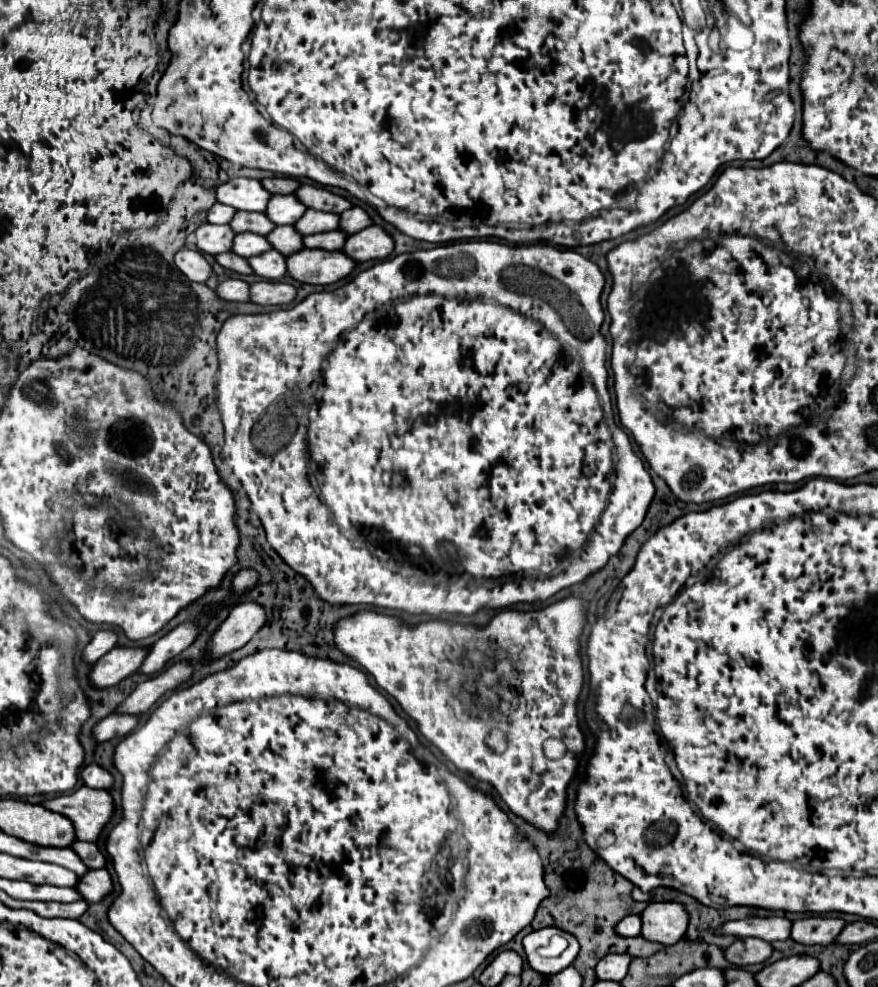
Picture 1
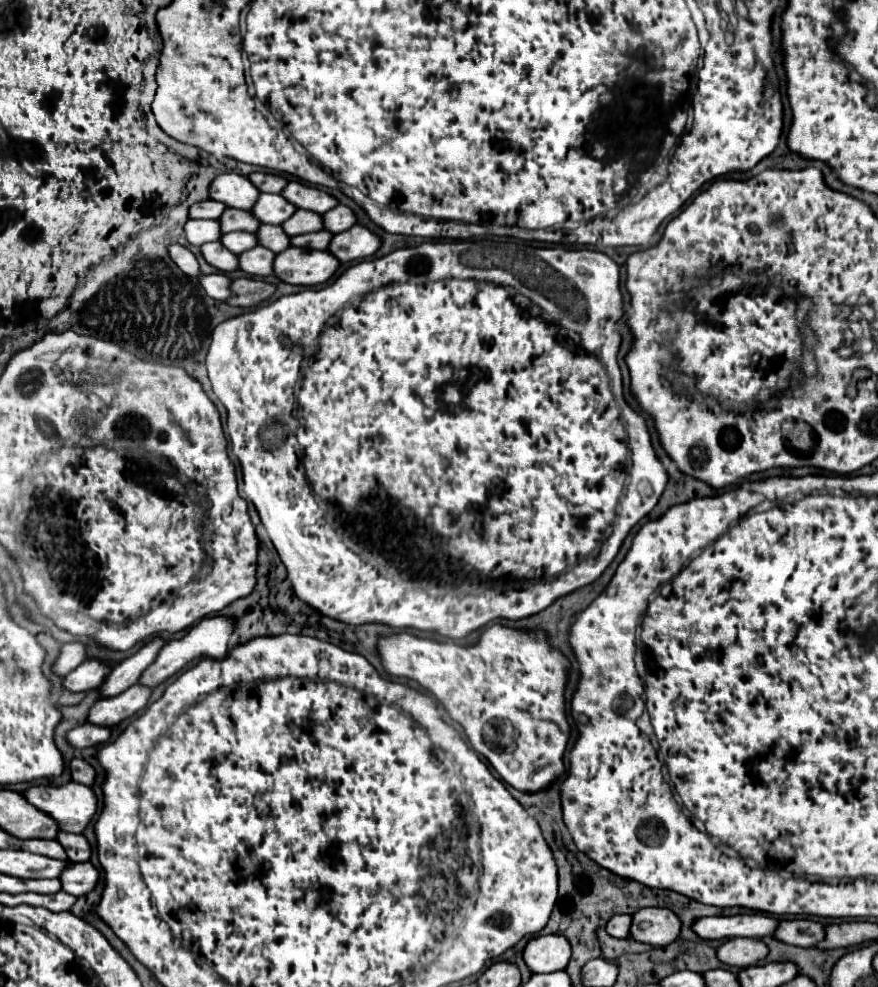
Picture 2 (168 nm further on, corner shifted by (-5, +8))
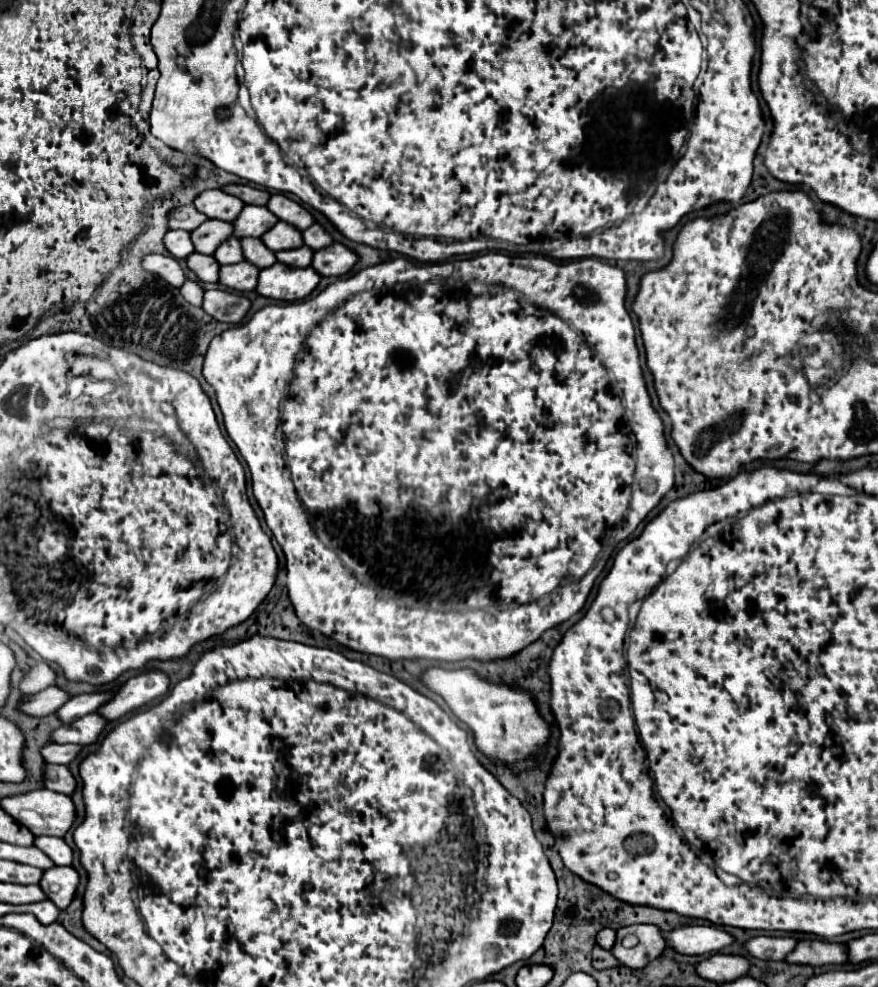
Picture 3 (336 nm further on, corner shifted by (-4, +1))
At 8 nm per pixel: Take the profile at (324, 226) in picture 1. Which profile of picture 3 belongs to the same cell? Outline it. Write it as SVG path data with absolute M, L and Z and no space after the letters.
M278 221L262 235L262 243L274 253L286 251L286 249L298 249L298 245L302 245L302 235L298 229L290 229L290 225L286 225L284 221Z

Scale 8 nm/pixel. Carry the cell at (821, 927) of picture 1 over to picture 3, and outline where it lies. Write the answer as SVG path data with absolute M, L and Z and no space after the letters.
M758 935L752 937L744 943L744 949L756 957L756 959L764 959L764 961L782 961L786 957L786 953L790 953L796 945L796 939L790 937L766 937L766 935Z

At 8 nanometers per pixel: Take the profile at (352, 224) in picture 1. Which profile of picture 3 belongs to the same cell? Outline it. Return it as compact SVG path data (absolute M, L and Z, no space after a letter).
M312 225L308 229L302 231L302 239L304 239L304 245L310 247L312 251L318 251L318 249L324 249L328 245L332 245L332 237L328 231L324 231L320 225Z

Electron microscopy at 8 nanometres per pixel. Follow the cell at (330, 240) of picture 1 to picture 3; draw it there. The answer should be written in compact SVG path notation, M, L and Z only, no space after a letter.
M298 247L298 249L290 249L290 251L278 251L274 255L276 255L276 261L280 261L284 265L304 269L304 267L308 267L312 263L314 251L306 249L306 247Z

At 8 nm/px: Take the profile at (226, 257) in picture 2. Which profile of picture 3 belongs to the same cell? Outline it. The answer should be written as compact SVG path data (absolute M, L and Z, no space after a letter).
M192 253L186 257L186 265L190 271L196 273L196 277L204 283L216 283L218 281L218 269L220 265L216 265L212 255L202 257L200 253Z

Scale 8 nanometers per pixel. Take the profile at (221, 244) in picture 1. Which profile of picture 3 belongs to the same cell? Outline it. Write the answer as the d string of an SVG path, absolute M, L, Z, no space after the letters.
M166 231L164 247L174 259L186 259L190 253L194 253L194 245L190 245L188 231Z

